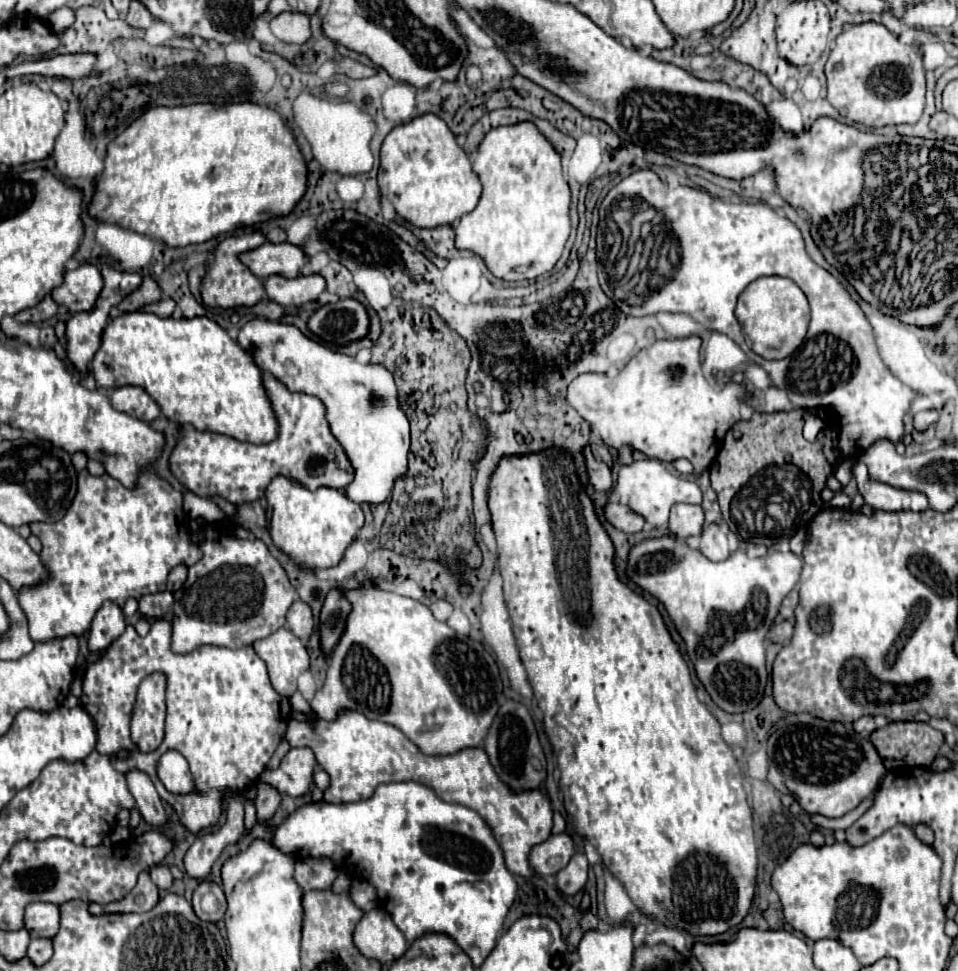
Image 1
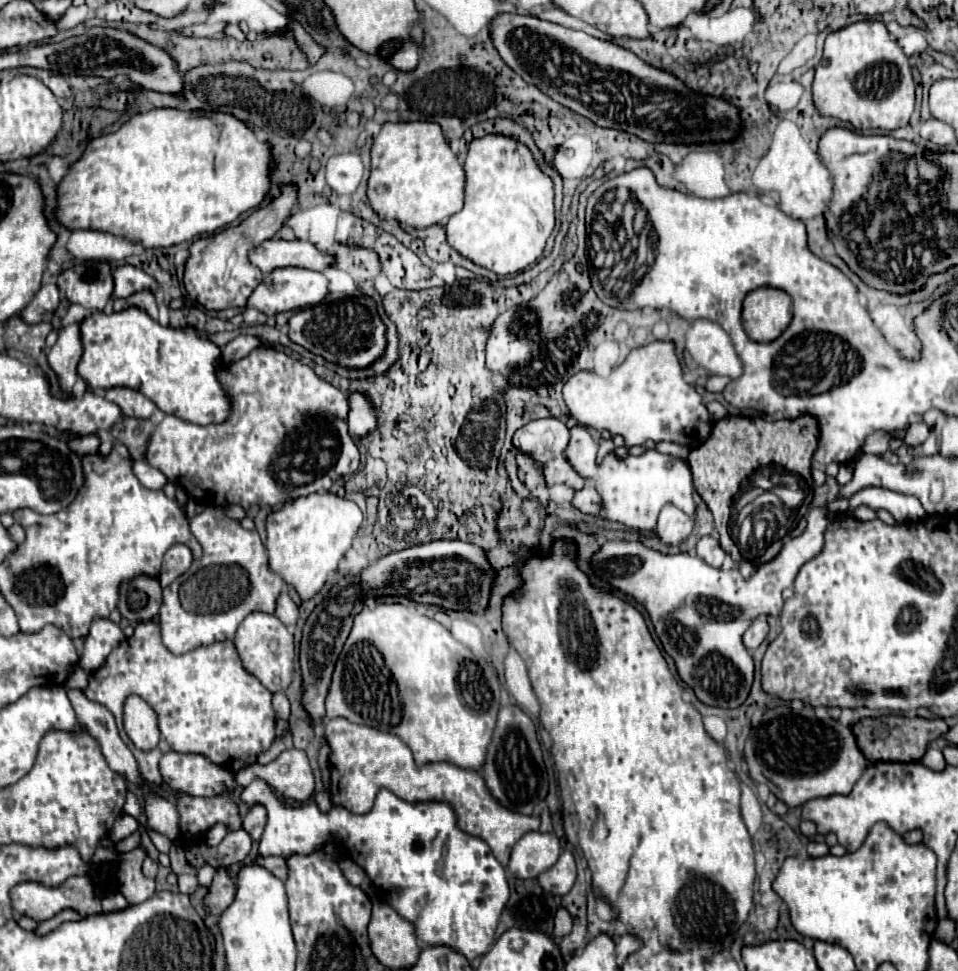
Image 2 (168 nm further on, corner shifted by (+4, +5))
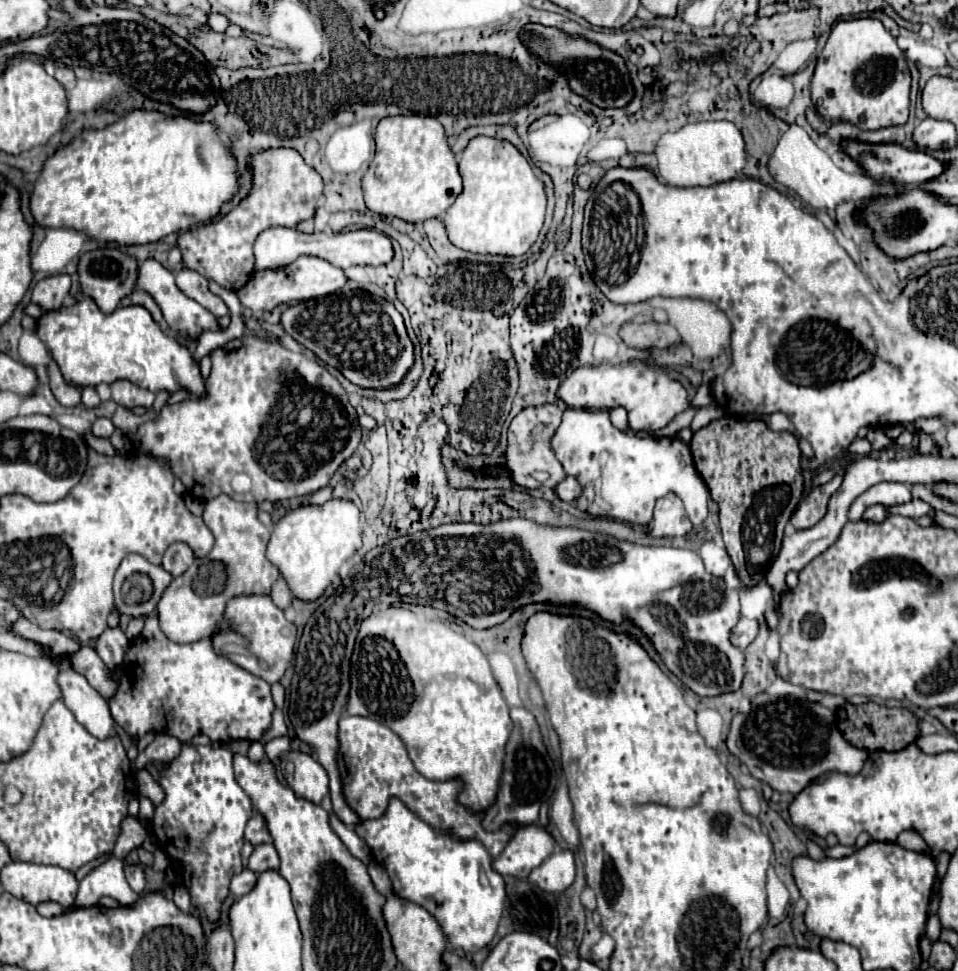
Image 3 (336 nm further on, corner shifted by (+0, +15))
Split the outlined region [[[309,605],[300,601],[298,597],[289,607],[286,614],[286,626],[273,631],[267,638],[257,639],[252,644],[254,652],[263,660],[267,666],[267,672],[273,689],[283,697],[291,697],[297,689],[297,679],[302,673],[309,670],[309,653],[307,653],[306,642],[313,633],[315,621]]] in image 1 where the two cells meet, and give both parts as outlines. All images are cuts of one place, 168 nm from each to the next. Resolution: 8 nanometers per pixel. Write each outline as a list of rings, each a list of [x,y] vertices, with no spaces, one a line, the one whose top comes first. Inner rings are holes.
[[[297,597],[287,611],[286,628],[295,637],[298,637],[299,640],[306,643],[314,630],[315,621],[313,617],[309,605],[306,605]]]
[[[283,626],[267,638],[257,639],[252,648],[267,666],[273,689],[283,697],[294,695],[298,691],[297,679],[310,667],[306,643]]]

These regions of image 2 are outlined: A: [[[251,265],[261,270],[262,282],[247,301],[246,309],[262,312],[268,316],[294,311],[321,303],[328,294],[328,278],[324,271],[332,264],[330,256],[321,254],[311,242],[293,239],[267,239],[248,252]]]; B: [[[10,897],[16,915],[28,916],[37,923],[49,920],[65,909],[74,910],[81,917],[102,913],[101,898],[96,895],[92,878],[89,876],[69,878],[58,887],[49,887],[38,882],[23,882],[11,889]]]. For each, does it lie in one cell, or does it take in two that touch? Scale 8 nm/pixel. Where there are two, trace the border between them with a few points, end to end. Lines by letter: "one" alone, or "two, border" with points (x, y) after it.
A: two, border (323, 271), (307, 267), (287, 266), (277, 267), (264, 274)
B: one

